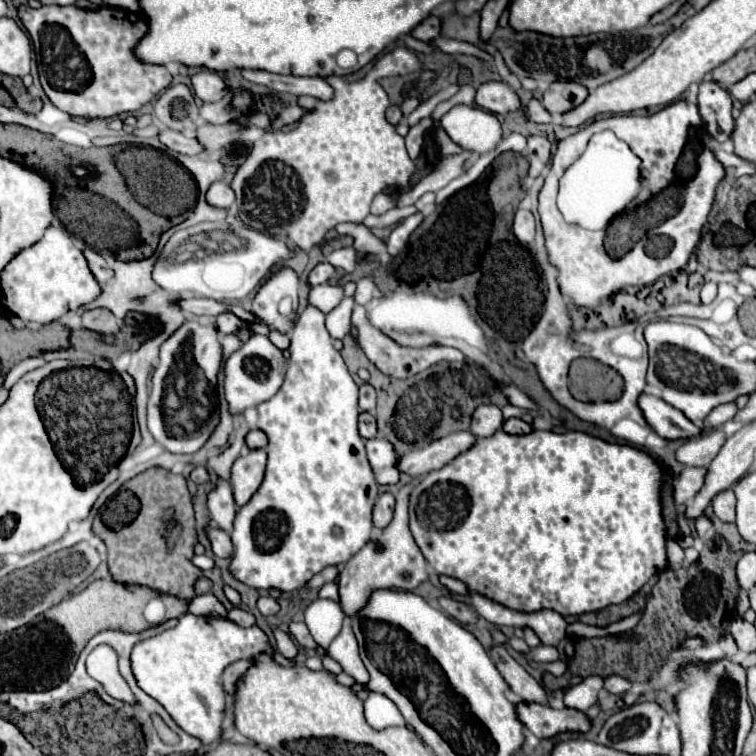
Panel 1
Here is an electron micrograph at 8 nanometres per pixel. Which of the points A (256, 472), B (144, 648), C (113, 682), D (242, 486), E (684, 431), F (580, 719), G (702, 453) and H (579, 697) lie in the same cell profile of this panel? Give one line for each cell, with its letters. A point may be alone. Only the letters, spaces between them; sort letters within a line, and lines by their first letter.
A D
B
C
E
F
G
H

